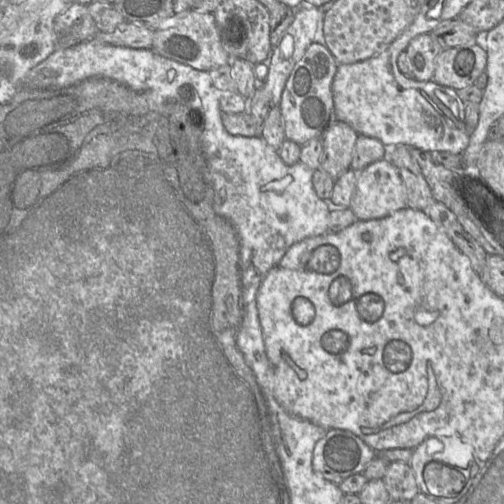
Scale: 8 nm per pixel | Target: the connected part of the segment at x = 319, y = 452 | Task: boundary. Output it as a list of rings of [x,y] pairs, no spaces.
[[[329,429],[314,446],[312,466],[317,474],[338,485],[347,477],[361,473],[375,458],[376,453],[354,433],[348,430]]]

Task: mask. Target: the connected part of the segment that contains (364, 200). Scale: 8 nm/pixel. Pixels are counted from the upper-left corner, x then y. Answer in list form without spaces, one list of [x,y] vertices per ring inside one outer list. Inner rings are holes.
[[[385,159],[358,171],[350,209],[358,220],[386,217],[407,206],[407,192],[396,167]]]

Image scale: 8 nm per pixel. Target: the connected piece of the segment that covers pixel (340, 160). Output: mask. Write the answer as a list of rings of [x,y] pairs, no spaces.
[[[335,121],[322,136],[320,168],[334,180],[351,168],[357,132],[348,124]]]

